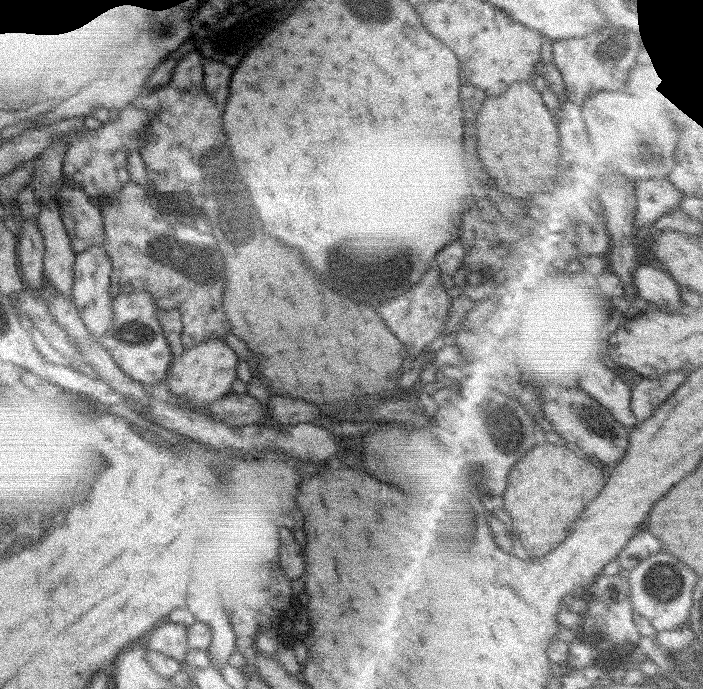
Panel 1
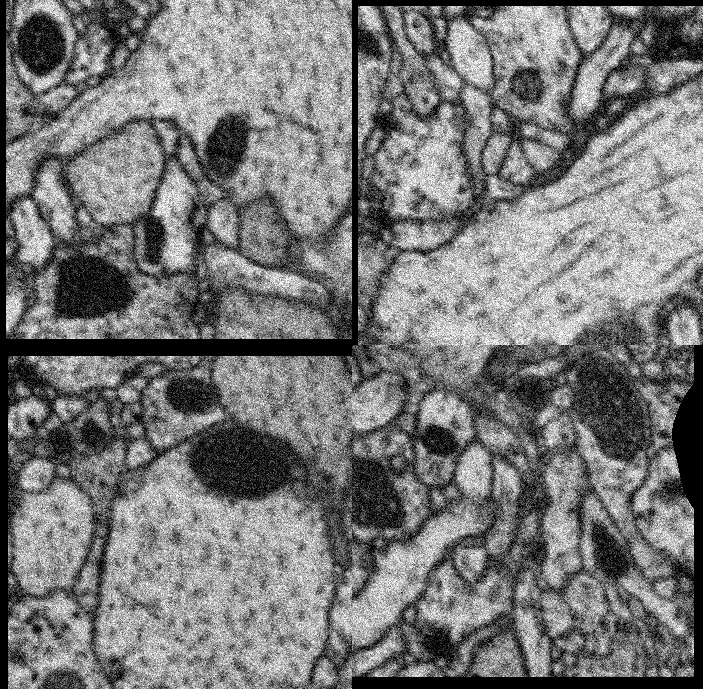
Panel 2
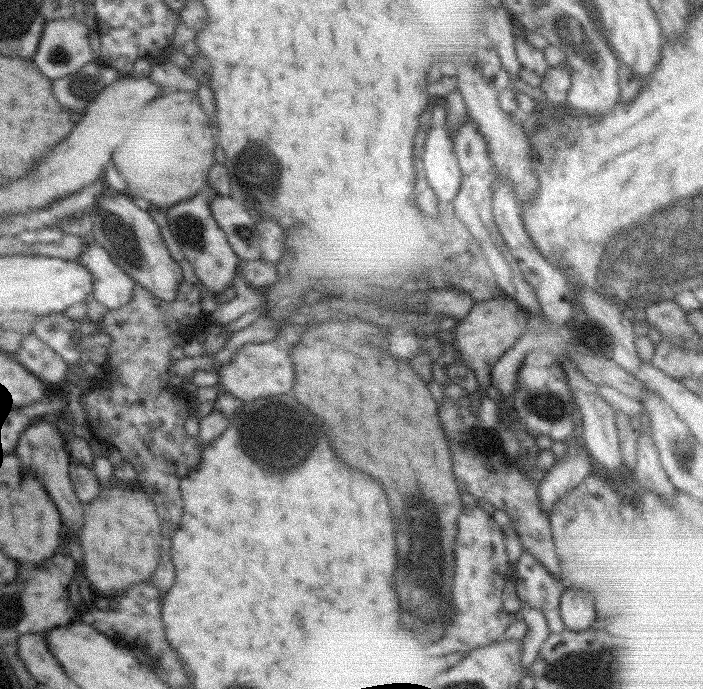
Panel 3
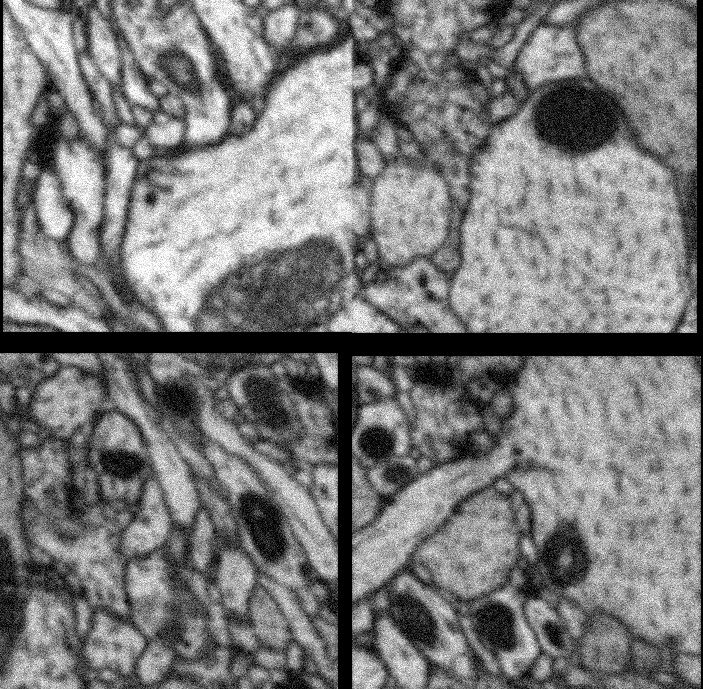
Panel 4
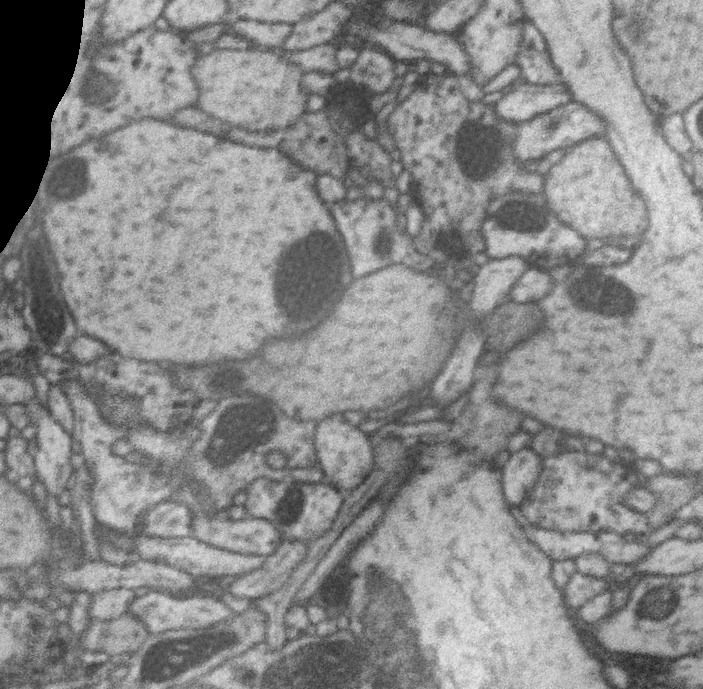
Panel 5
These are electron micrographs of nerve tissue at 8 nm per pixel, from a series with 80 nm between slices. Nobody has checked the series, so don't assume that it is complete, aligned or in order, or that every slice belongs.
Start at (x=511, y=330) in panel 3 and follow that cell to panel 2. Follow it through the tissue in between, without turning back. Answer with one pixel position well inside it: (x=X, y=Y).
(x=374, y=403)

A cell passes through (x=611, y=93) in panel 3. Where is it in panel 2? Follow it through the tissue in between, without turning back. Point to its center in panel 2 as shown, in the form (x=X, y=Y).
(x=536, y=64)

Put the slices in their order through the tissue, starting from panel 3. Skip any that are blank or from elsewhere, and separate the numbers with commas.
3, 4, 1, 5, 2

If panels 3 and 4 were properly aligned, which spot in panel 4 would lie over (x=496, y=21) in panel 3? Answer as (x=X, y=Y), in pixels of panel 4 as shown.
(x=112, y=60)

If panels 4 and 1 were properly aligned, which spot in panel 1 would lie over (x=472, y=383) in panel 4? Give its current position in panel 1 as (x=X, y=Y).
(x=583, y=658)

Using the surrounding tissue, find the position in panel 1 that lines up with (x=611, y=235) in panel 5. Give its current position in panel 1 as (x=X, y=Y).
(x=518, y=522)

